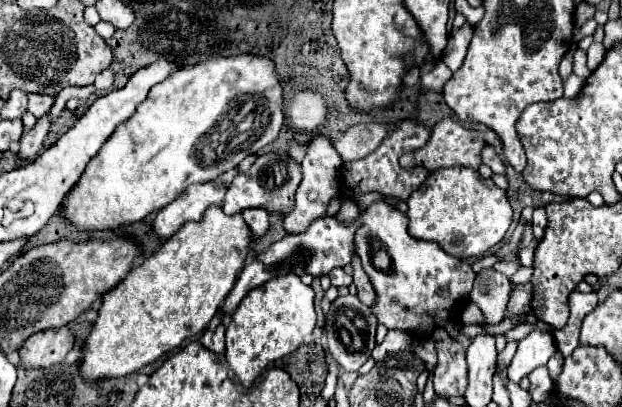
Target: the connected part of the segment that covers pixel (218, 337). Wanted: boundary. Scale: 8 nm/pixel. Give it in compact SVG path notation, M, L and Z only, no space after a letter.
M218 325L216 331L204 331L200 343L212 353L224 353L224 325Z

